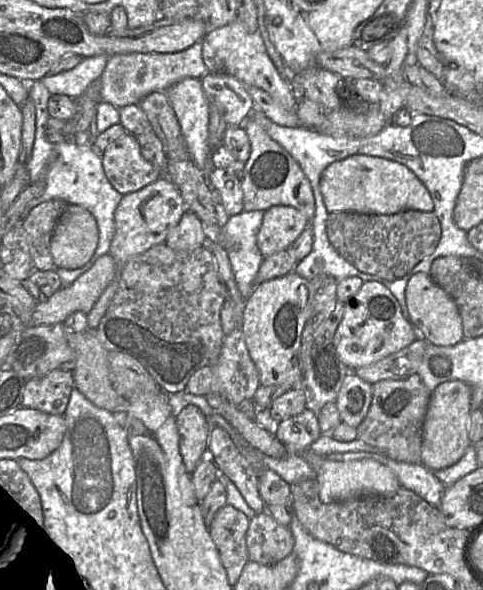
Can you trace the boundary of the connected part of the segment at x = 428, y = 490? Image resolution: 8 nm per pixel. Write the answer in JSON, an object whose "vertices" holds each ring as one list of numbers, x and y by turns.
{"vertices":[[345,452,322,455,329,460,352,461,372,459,387,466,398,478,402,487,405,487,430,505,438,508,441,503,445,485,422,463,410,464,393,460,385,455,374,452]]}

